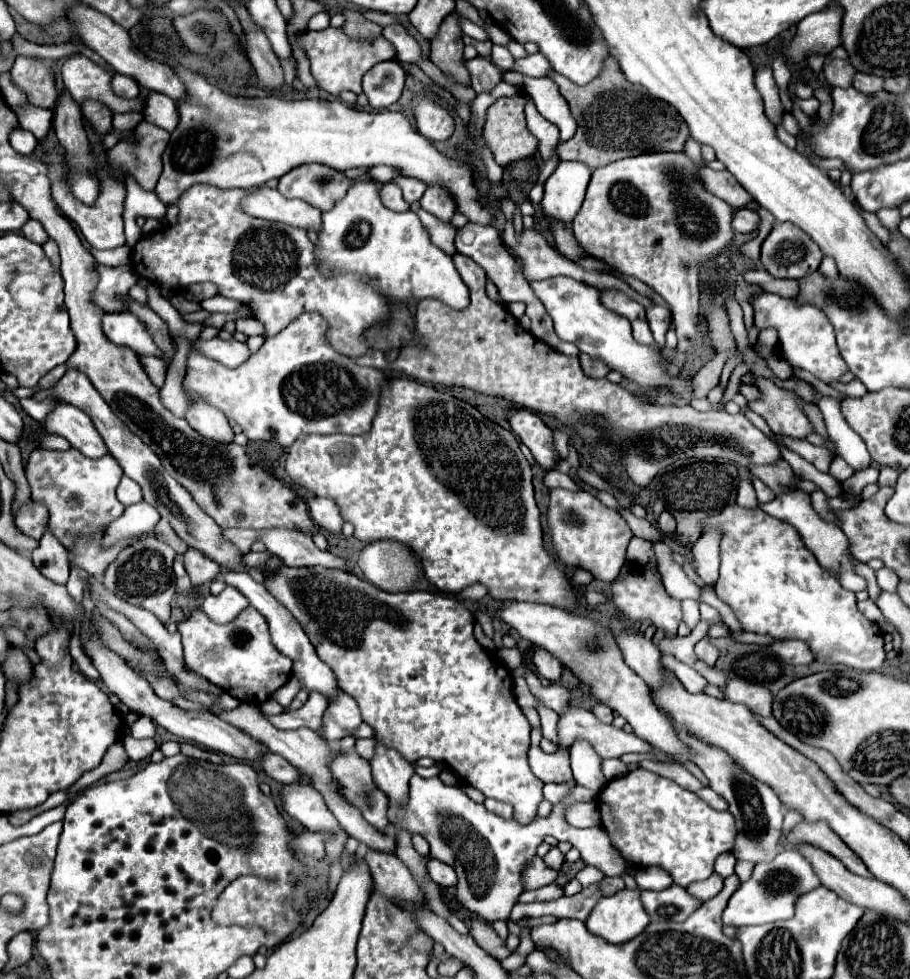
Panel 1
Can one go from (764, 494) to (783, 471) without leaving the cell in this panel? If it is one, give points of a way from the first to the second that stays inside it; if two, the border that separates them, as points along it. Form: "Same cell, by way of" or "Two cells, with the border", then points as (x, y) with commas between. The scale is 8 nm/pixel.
Two cells, with the border (751, 479), (762, 480), (769, 488), (771, 488), (771, 490), (773, 490), (773, 492), (775, 492), (776, 496)

